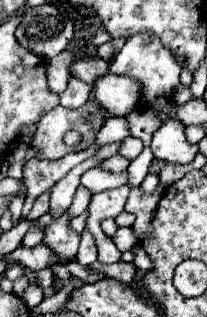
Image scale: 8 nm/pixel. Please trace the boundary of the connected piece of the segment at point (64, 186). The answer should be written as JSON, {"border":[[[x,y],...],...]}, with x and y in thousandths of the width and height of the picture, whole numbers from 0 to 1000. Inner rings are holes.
{"border":[[[565,448],[498,461],[449,498],[391,511],[391,517],[362,524],[324,555],[304,555],[285,574],[266,574],[266,580],[246,587],[237,669],[246,669],[266,688],[314,672],[324,656],[343,647],[362,599],[372,599],[372,587],[382,587],[391,549],[401,549],[411,536],[469,524],[488,505],[507,505],[507,498],[527,498],[527,492],[556,492],[556,486],[565,486],[565,467],[575,467]]]}

